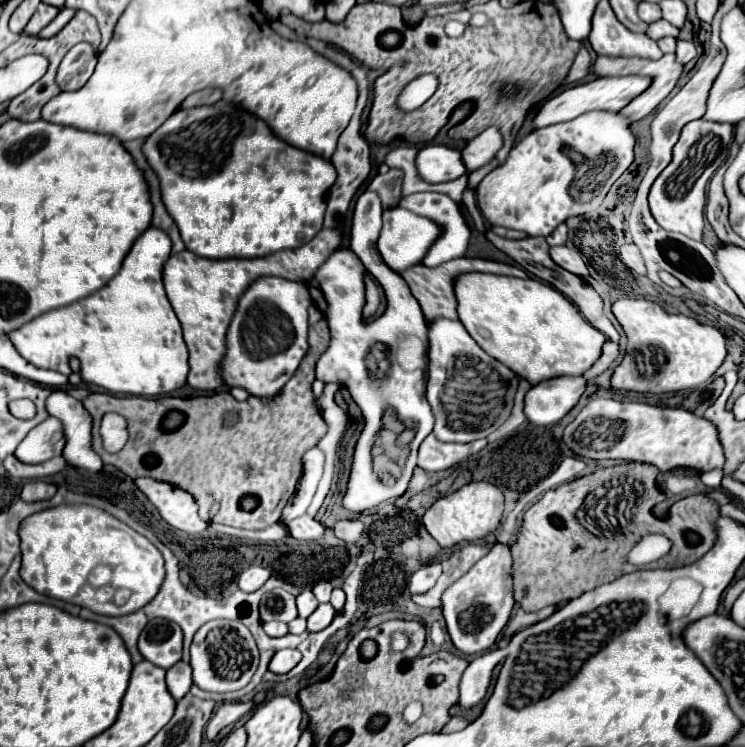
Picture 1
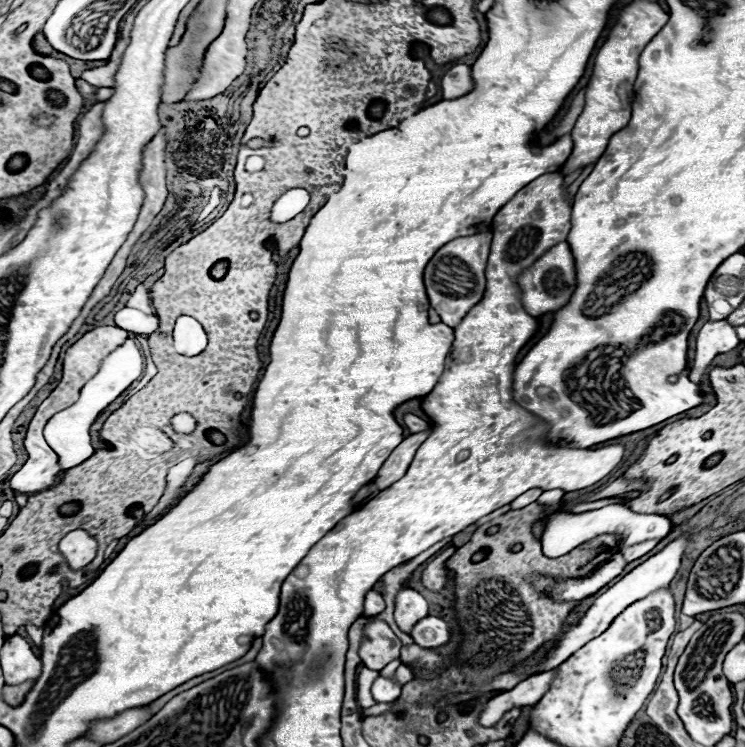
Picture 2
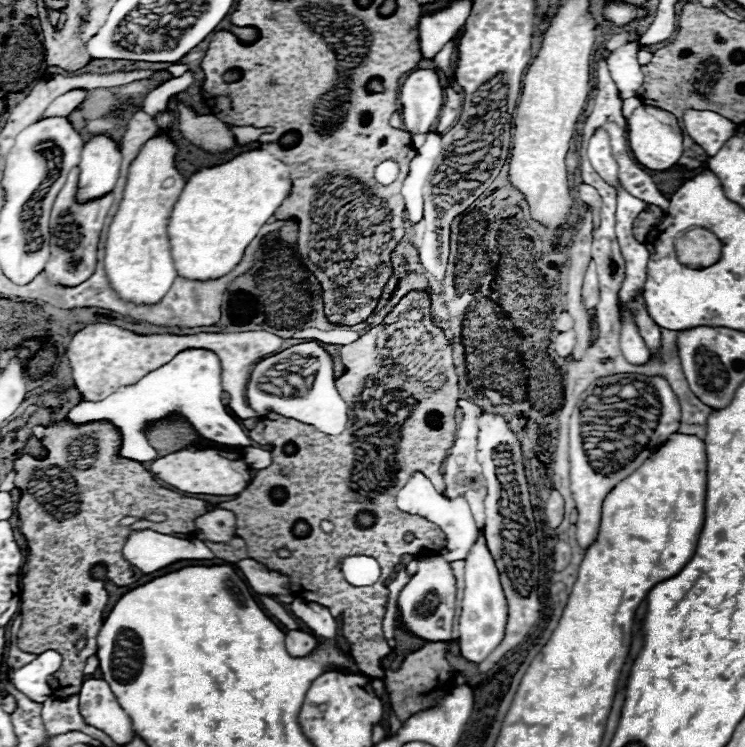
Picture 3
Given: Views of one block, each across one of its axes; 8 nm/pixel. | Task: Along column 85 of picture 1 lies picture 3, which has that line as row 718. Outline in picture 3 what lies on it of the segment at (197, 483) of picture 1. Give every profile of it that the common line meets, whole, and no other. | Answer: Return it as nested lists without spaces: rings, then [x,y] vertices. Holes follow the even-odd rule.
[[[428,642],[424,644],[420,650],[408,654],[402,662],[402,668],[398,672],[392,672],[390,670],[390,662],[394,658],[394,654],[390,654],[386,660],[384,660],[384,670],[386,670],[386,676],[384,676],[384,686],[386,686],[386,692],[388,692],[388,698],[390,698],[390,704],[392,704],[392,710],[396,712],[396,716],[404,722],[408,720],[412,714],[416,714],[418,710],[424,710],[428,708],[432,702],[440,700],[440,698],[412,698],[408,694],[428,694],[428,692],[446,692],[450,688],[450,678],[452,678],[452,666],[448,664],[448,660],[444,658],[444,654],[448,652],[448,644],[450,642]]]

